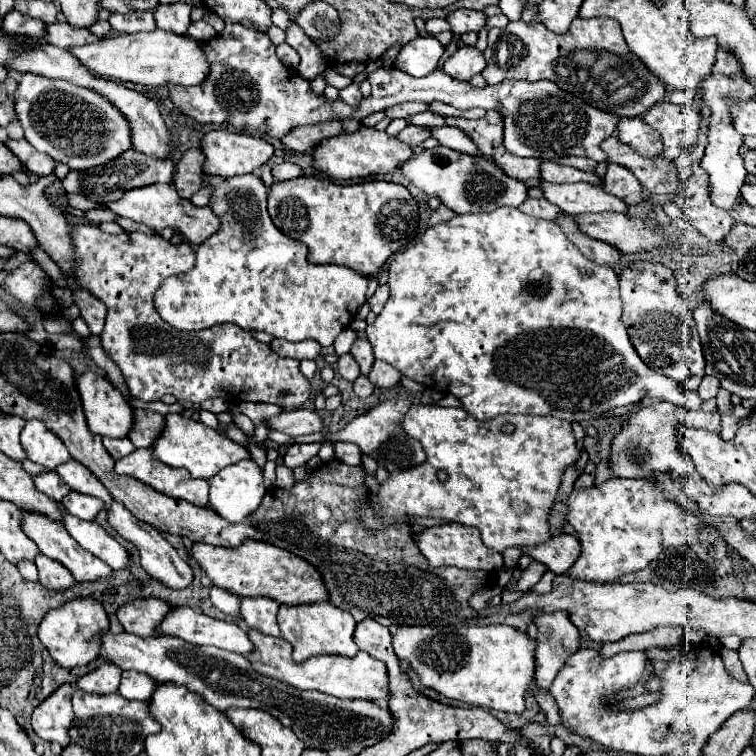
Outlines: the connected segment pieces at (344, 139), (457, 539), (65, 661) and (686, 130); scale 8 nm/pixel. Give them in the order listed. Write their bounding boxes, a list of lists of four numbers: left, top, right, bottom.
[[313,128,413,180],[415,522,497,570],[37,598,109,668],[643,102,701,160]]

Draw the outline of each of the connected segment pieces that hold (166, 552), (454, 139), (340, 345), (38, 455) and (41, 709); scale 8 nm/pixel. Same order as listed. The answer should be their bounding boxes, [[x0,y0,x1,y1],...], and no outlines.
[[107,500,193,590],[431,126,483,156],[333,328,357,352],[21,422,69,470],[31,684,73,746]]

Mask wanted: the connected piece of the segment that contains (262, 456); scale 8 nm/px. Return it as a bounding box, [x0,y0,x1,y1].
[247,436,267,468]

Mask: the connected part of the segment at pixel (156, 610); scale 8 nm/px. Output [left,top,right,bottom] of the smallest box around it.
[117,598,171,636]

